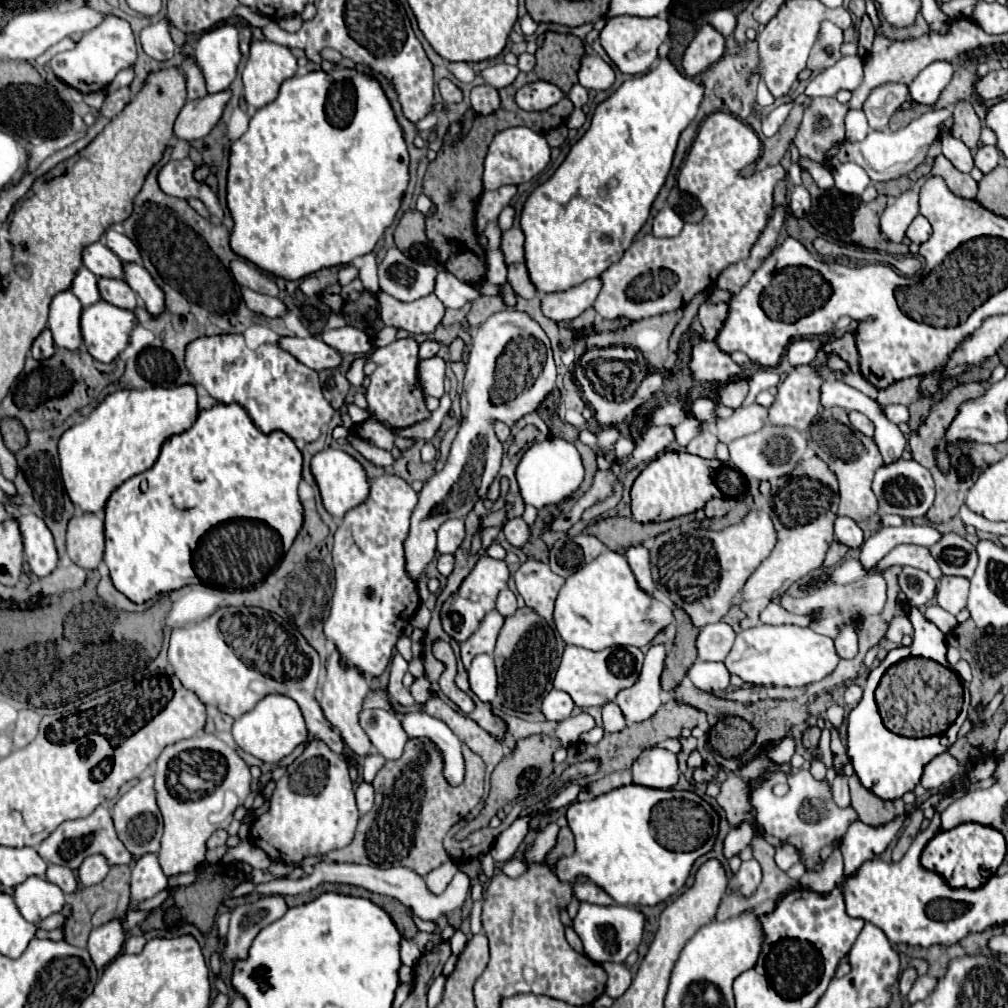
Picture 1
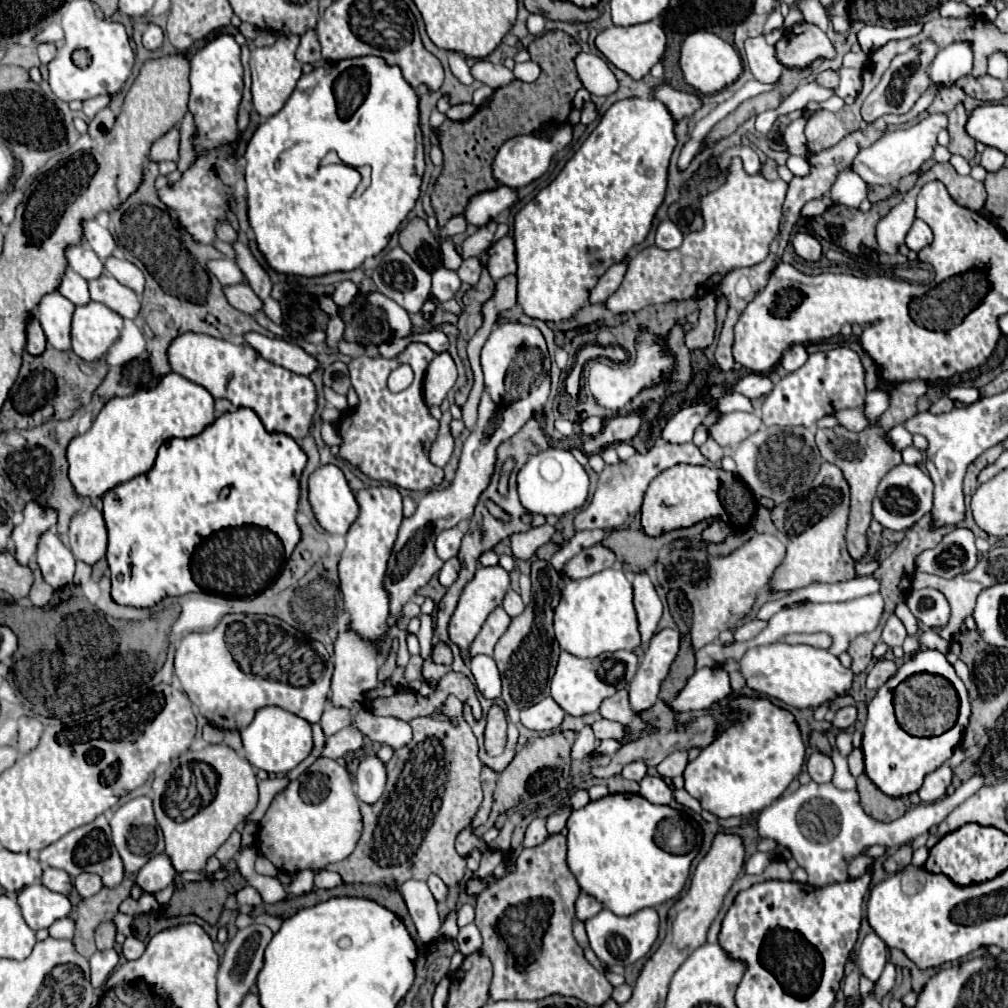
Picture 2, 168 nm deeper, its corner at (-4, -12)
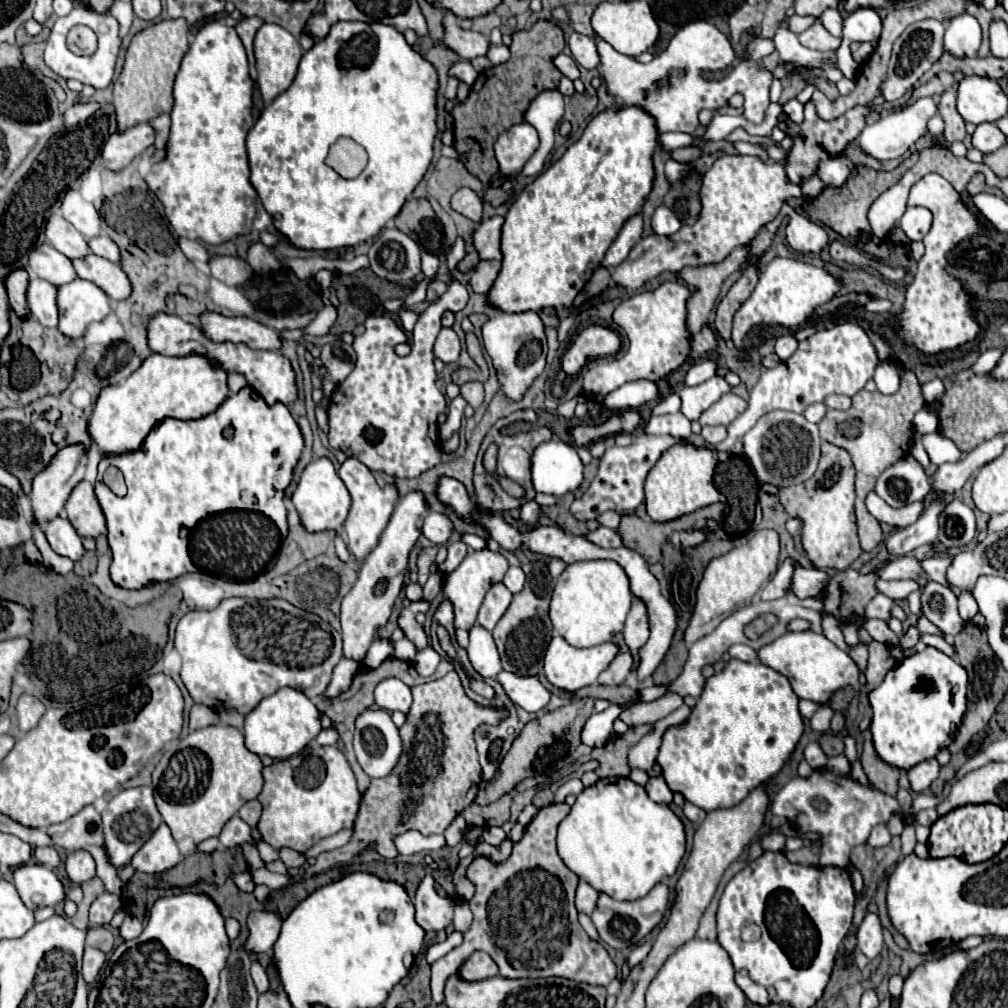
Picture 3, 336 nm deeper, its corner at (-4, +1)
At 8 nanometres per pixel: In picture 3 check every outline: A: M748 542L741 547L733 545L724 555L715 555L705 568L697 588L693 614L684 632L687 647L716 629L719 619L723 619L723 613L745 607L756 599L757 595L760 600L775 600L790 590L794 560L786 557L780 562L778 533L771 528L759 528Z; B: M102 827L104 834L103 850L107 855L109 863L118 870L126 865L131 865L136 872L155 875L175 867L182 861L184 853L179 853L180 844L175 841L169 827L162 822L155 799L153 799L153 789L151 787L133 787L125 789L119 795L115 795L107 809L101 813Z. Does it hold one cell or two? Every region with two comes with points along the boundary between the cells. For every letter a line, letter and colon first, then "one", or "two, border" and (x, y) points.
A: two, border (780, 562), (777, 565), (776, 571), (760, 588), (758, 595)
B: two, border (162, 822), (132, 855), (130, 863)

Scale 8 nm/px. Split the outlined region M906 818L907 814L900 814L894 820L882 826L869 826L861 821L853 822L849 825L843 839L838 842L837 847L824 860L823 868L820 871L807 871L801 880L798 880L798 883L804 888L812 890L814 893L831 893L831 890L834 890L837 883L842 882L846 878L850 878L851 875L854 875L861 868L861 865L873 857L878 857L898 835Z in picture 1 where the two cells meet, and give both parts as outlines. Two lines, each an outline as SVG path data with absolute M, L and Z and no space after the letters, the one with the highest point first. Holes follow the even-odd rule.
M904 813L882 826L869 826L861 821L855 821L849 825L845 836L843 836L843 839L837 844L837 847L841 849L844 859L843 880L854 875L865 862L868 862L873 857L878 857L878 855L882 853L889 846L889 843L898 835L906 818L907 814Z
M835 847L820 871L807 871L798 883L814 893L826 894L834 890L837 883L842 882L844 859L839 847Z

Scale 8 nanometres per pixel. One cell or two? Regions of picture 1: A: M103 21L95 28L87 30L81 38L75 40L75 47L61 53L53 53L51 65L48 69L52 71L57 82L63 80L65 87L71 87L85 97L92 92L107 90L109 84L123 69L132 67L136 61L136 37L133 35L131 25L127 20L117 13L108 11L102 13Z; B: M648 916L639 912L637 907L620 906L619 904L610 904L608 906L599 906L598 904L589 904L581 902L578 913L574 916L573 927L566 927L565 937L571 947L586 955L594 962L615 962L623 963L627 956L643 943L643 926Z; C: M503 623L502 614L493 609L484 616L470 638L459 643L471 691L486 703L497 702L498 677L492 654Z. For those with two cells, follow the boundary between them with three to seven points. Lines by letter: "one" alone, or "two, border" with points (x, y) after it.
A: one
B: two, border (573, 927), (581, 940), (586, 954)
C: two, border (491, 655), (479, 653), (470, 662), (467, 669)

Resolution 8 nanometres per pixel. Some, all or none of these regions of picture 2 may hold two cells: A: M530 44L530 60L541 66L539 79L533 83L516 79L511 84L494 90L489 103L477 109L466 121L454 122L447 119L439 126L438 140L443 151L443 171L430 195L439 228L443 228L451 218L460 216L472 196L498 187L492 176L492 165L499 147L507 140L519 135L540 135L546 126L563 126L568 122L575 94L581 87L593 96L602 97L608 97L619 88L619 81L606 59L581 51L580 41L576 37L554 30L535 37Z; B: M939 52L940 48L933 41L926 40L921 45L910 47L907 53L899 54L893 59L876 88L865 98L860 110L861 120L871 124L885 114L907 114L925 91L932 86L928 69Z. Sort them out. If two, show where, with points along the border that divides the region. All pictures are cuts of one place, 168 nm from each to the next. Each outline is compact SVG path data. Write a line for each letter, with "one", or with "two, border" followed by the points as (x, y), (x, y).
A: two, border (582, 51), (573, 60), (575, 71), (582, 86)
B: one

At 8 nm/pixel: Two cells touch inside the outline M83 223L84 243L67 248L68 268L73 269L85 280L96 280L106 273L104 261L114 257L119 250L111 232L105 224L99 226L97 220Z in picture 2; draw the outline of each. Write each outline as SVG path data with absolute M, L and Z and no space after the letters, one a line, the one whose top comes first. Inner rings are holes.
M97 220L85 221L83 223L84 243L88 243L100 260L105 261L107 258L114 257L119 250L118 244L113 239L111 232L105 224L99 226Z
M88 243L79 246L71 246L66 250L68 268L73 269L85 280L96 280L106 273L104 261L100 260Z

